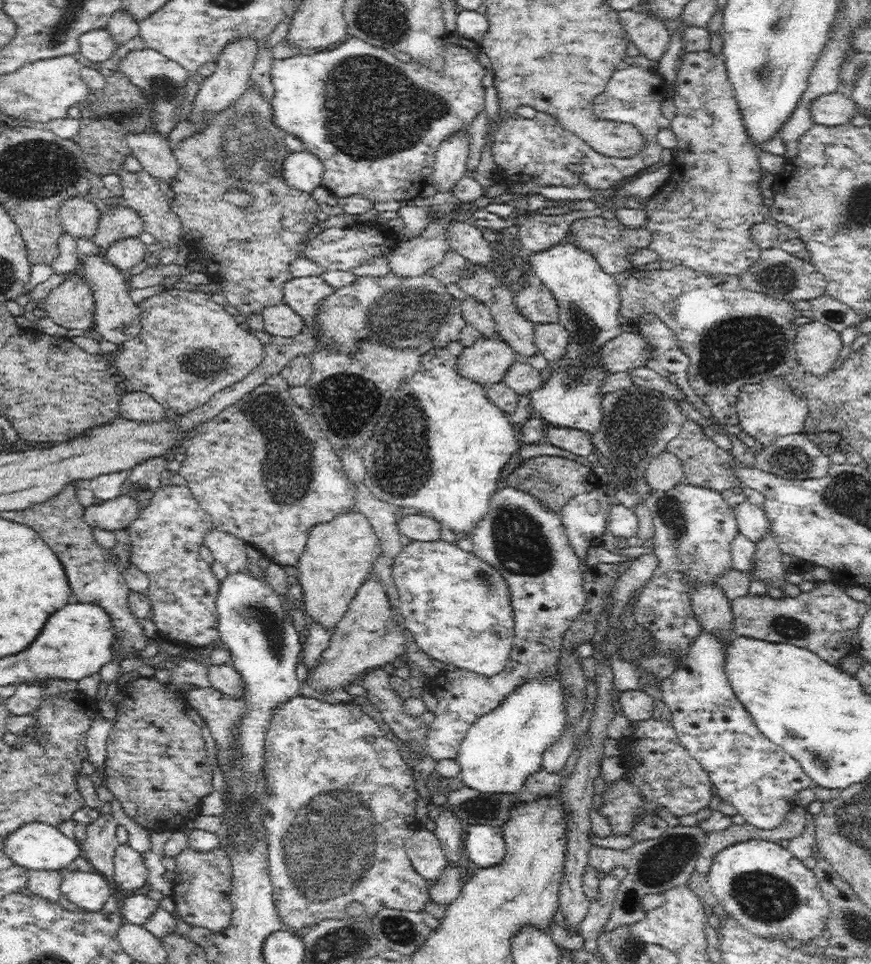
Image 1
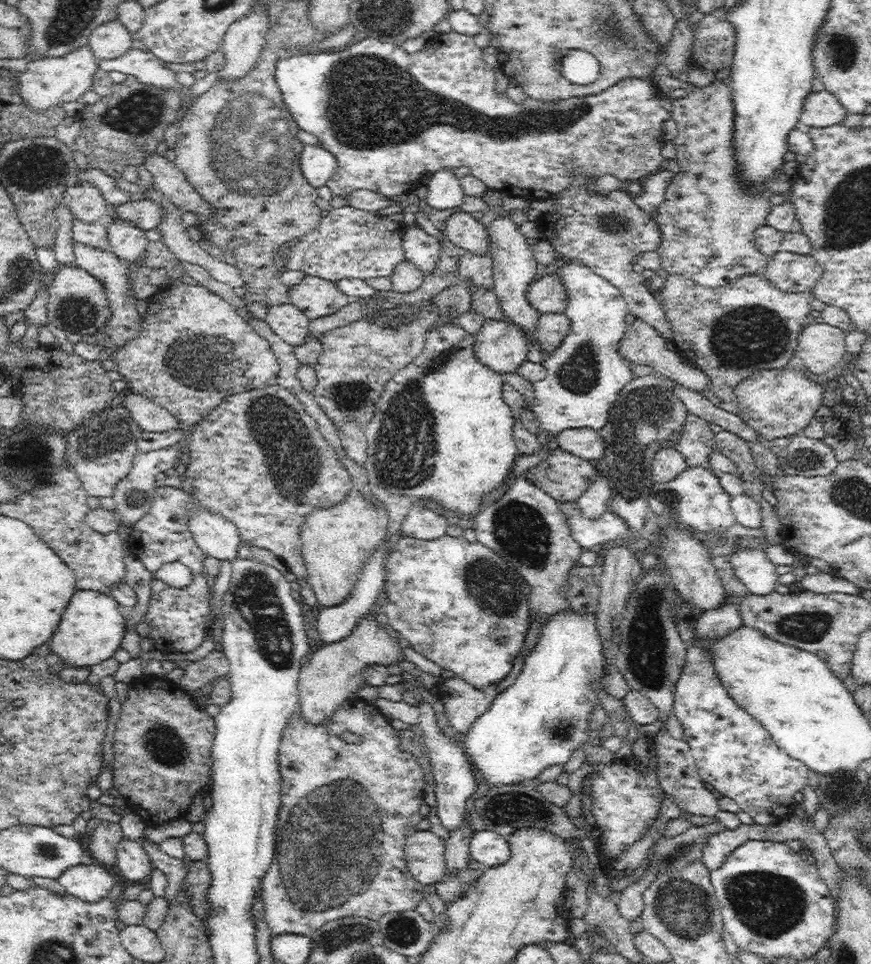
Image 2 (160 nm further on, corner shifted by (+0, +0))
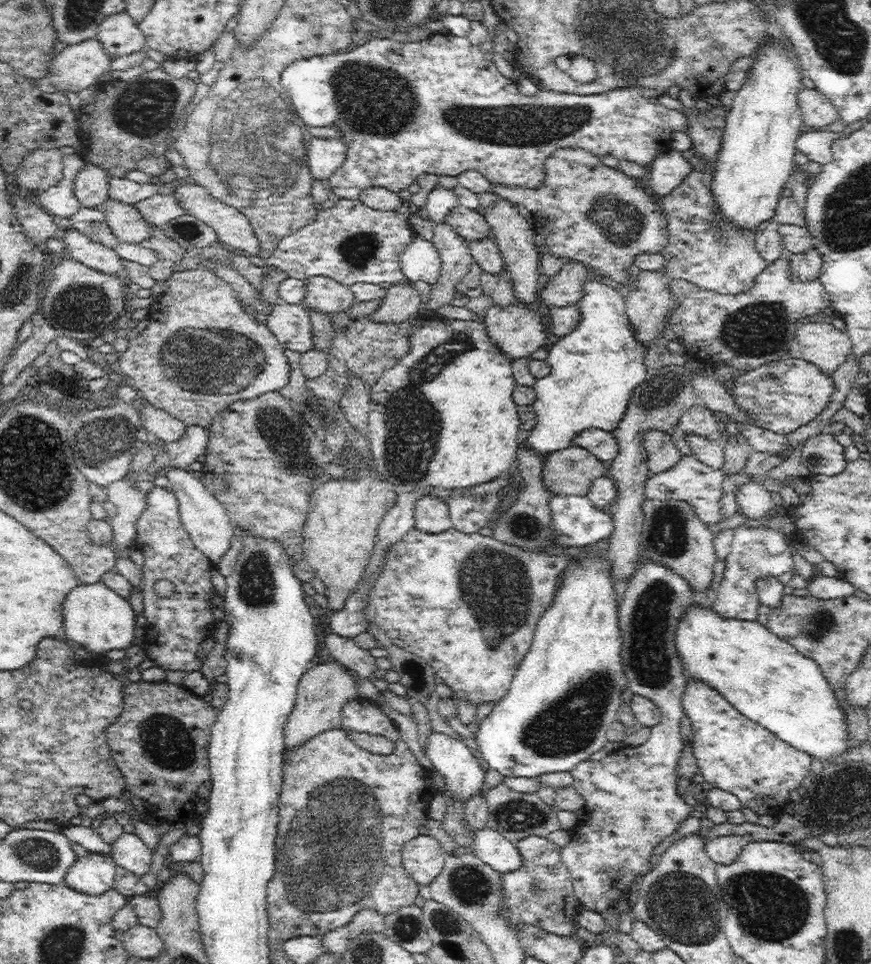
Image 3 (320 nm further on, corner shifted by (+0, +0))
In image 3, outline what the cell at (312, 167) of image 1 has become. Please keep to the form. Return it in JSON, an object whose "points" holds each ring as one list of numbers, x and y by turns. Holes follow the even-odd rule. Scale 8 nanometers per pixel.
{"points":[[311,137,306,150,306,161,313,179,328,179,329,176,346,160,348,145,342,138]]}

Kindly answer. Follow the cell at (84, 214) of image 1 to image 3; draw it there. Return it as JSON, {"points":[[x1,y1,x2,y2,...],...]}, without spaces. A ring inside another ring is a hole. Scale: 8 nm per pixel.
{"points":[[86,163,77,172,72,186,81,207,101,209,109,200,108,180,110,180,110,174,104,167]]}

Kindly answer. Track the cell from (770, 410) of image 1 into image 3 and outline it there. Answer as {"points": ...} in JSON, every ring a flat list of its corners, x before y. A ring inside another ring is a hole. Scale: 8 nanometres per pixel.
{"points":[[794,352,736,377,732,389,736,405,747,412,756,425,788,435,814,420,828,406,834,383,820,367]]}

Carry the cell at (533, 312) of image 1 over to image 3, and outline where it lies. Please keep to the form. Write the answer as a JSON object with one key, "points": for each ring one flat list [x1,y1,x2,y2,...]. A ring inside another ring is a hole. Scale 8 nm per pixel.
{"points":[[564,261,557,274,550,277,539,297,547,306,567,307,582,298,582,284,589,278,588,270,578,261]]}

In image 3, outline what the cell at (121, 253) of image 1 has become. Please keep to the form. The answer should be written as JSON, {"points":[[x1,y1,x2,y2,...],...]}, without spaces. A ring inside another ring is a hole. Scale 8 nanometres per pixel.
{"points":[[110,199,101,208,112,233,120,242,138,244,151,235,153,226,148,224,135,205]]}

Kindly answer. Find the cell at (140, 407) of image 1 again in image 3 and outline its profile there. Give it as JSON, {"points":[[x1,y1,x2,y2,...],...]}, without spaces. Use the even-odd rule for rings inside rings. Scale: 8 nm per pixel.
{"points":[[147,401,142,402,139,415,151,437,157,437,165,443,176,442,186,430,184,421]]}

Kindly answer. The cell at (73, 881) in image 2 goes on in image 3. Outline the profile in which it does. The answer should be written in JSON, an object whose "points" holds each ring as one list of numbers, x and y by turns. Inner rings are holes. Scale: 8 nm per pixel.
{"points":[[89,852,74,861,63,878,63,884,90,896,102,894,114,886,116,865,110,856]]}

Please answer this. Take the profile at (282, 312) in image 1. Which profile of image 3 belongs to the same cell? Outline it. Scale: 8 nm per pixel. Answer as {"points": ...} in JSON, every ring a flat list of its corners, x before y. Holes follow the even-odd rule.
{"points":[[276,302,266,323,285,349,299,353,314,349,311,318,302,304]]}

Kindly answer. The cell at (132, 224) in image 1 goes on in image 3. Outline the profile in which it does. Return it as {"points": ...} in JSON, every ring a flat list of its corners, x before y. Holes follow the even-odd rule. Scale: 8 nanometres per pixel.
{"points":[[170,193,168,195,155,194,137,202,135,207,142,213,142,217,148,224,163,228,170,219,184,214,184,209]]}

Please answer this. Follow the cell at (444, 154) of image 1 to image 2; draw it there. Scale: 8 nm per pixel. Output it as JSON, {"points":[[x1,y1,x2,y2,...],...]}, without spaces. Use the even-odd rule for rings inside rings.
{"points":[[442,170,433,173,427,185,427,197,425,206,446,210,446,208,458,208,462,206,465,192,460,181,452,170]]}

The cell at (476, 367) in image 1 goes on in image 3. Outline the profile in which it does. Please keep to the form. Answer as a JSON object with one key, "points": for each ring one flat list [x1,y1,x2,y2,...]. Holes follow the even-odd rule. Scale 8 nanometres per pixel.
{"points":[[514,302,503,307,493,305,485,312,482,321,486,325,490,339,512,360,530,357,532,352,546,344,548,338,548,330,542,324,540,312,526,307,524,303]]}

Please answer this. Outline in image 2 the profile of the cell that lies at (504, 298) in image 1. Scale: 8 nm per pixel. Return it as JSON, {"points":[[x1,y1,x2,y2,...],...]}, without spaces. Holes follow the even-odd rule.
{"points":[[505,216,496,217,492,220,487,232,489,235,488,254,493,261,493,288,496,299,500,303,500,309,504,311,505,318,512,320,518,324,518,327,526,333,528,339,534,339,534,329,536,328,539,312,532,308,530,301,526,299,526,292,529,286,536,278,536,264,532,250,529,246,530,241,520,231,512,219]]}

